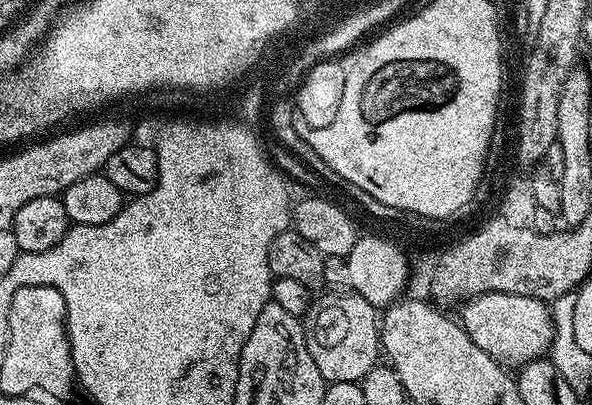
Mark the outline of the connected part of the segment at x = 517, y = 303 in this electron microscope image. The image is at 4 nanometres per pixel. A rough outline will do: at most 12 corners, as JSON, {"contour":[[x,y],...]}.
{"contour":[[531,296],[470,298],[459,322],[502,366],[546,357],[550,307]]}

